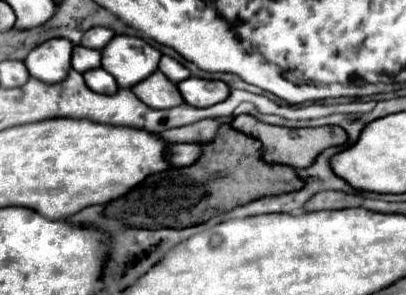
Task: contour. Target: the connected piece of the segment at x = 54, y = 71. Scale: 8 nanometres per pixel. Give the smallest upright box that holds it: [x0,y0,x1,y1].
[24,39,74,83]

